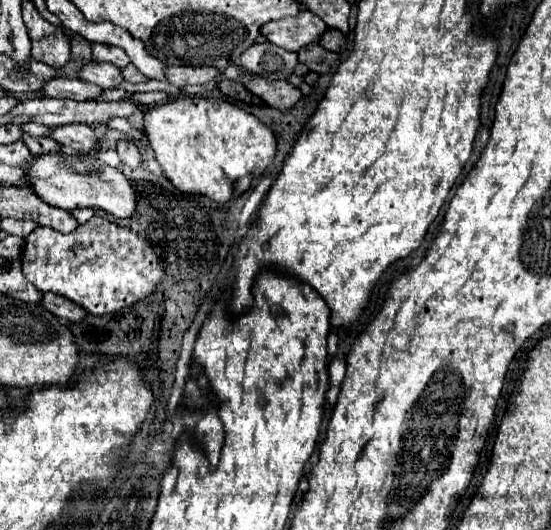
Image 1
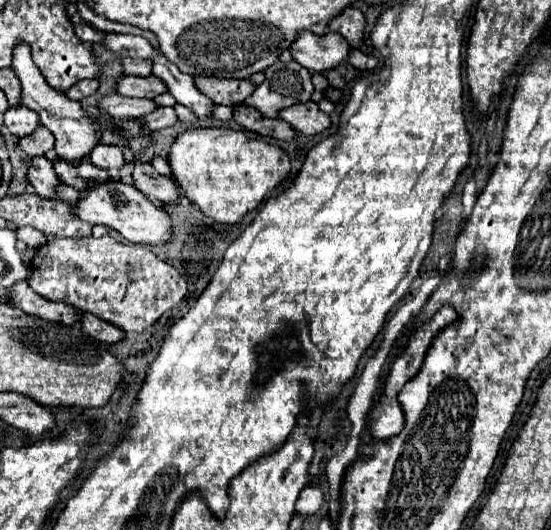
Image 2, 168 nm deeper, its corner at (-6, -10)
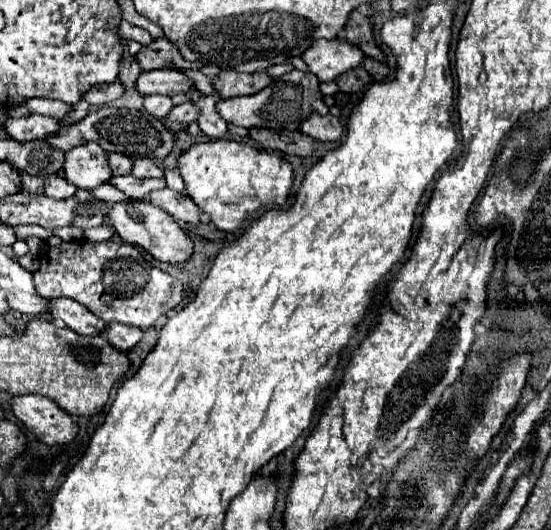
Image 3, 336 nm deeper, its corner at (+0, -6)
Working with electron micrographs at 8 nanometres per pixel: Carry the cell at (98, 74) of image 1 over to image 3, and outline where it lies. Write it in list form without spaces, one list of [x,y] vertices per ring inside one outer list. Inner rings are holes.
[[[154,69],[154,71],[144,71],[138,79],[136,79],[136,91],[142,95],[168,95],[174,97],[178,93],[184,93],[192,87],[192,81],[178,73],[178,71],[170,71],[170,69]]]

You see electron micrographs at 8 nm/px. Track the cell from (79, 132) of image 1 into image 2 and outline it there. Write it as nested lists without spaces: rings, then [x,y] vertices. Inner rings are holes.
[[[100,143],[98,147],[94,147],[94,155],[90,155],[90,163],[100,169],[120,169],[124,167],[124,155],[118,147]]]

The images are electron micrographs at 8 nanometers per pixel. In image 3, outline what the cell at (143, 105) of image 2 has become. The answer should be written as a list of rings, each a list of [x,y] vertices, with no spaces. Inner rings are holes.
[[[148,95],[148,97],[144,97],[144,109],[150,115],[162,119],[172,109],[172,101],[170,101],[170,97],[164,97],[164,95]]]

